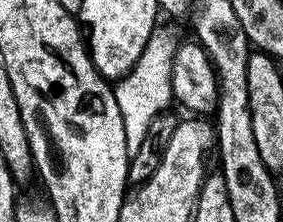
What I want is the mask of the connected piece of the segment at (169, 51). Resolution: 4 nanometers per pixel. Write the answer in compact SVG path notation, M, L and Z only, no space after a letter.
M155 27L141 51L140 58L137 59L136 66L115 83L114 97L124 121L125 146L130 156L134 156L140 149L151 120L162 111L167 111L173 101L171 72L177 45L178 38L170 29Z

